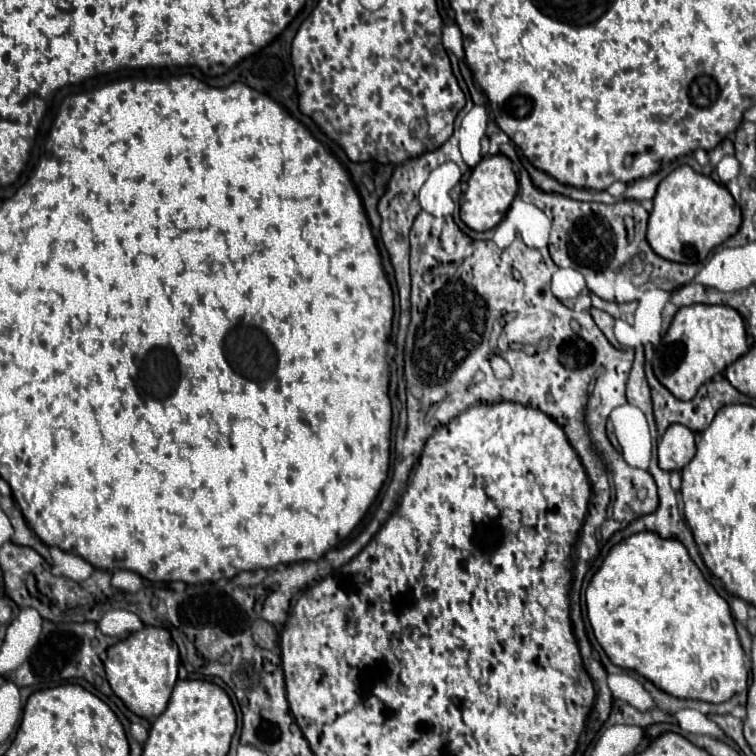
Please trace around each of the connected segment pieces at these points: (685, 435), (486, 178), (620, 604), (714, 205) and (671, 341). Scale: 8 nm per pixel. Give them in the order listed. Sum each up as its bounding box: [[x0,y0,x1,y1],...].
[[657,424,695,472],[461,154,517,232],[585,532,747,704],[647,164,741,264],[653,304,747,400]]

